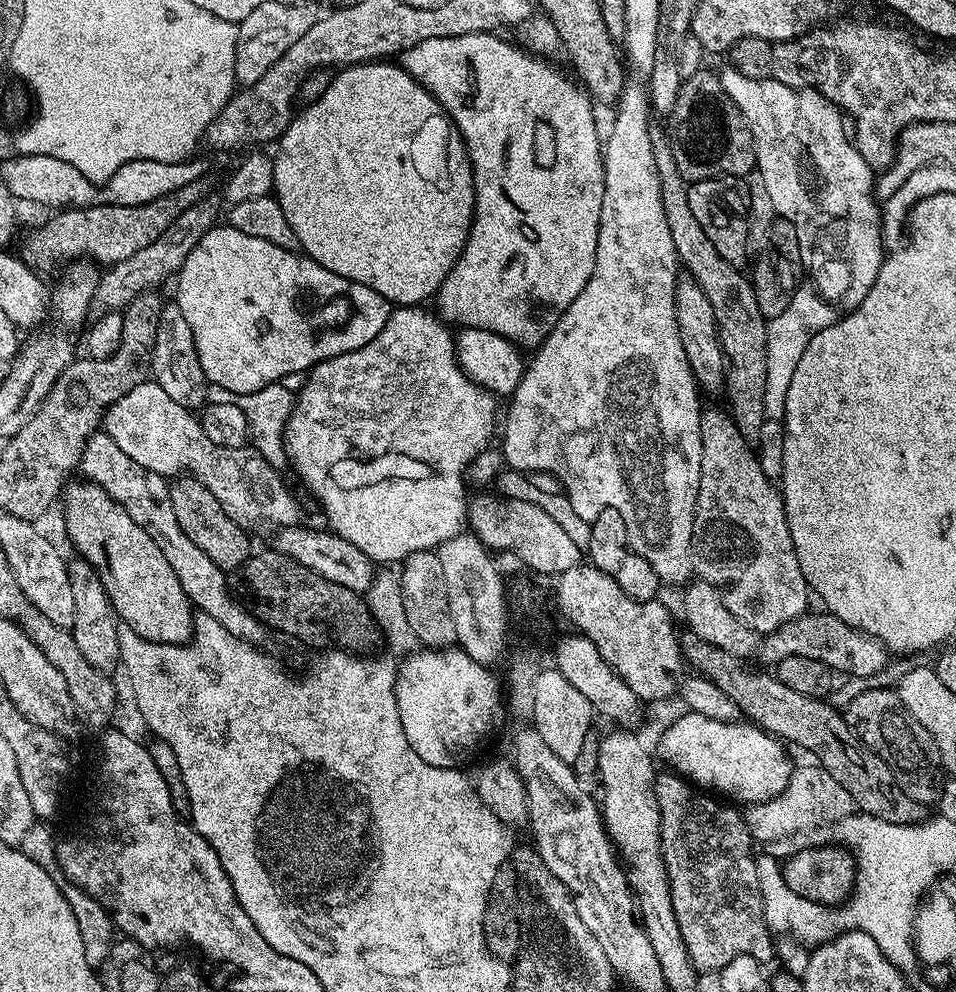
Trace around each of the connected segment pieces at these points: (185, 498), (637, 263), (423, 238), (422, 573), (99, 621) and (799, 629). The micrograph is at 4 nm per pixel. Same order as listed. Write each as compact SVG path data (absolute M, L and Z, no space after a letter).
M181 474L169 483L168 493L170 506L174 506L174 518L178 518L178 526L182 526L182 534L186 534L186 538L190 538L198 550L203 550L214 566L235 570L253 555L254 547L248 541L249 533L236 524L230 514L226 514L226 510L222 510L218 498L214 498L214 494L210 494L210 490L206 490L198 478Z
M632 86L625 87L620 94L620 99L614 105L614 111L616 111L616 117L612 120L612 129L606 132L606 139L602 144L604 193L602 194L602 210L598 226L594 274L590 274L590 282L586 282L586 286L582 286L582 294L578 294L578 298L574 298L574 302L570 302L570 306L564 311L562 318L558 318L556 325L548 331L548 336L544 339L543 344L531 353L532 358L530 356L527 361L524 376L507 401L509 402L508 417L505 420L503 417L502 420L502 432L504 428L502 451L505 465L509 469L516 469L527 474L549 472L550 475L557 476L561 484L559 487L568 496L571 505L574 506L575 513L580 518L591 522L594 518L598 518L598 514L602 514L604 508L618 510L618 514L626 526L628 545L632 547L632 551L638 553L646 562L650 562L654 574L665 585L680 583L683 585L693 575L690 542L694 530L698 482L702 470L701 393L698 391L694 374L690 370L690 362L686 362L686 350L682 350L682 338L678 334L678 318L674 318L674 290L678 275L678 261L674 238L670 238L670 226L666 226L666 210L662 208L660 179L658 178L658 170L654 166L654 154L648 133L650 99L647 91L641 90L639 92Z
M369 62L341 67L329 79L327 90L317 100L304 107L308 108L302 109L301 112L299 109L288 123L286 131L281 134L275 145L277 148L272 162L274 195L282 206L282 214L286 214L286 222L290 222L294 234L298 234L303 255L342 278L350 278L350 282L370 286L370 290L382 294L382 298L388 301L389 305L420 306L431 301L466 246L466 238L472 229L472 215L476 209L476 191L471 171L452 172L452 156L448 153L450 121L444 107L396 62Z
M435 551L415 552L402 561L398 572L402 603L417 641L432 650L443 650L456 644L454 618L450 618L450 598L446 594L446 578L442 575L442 562Z
M73 558L67 561L67 566L70 586L74 586L74 622L70 629L74 643L78 650L82 650L82 655L86 657L86 662L90 662L90 666L105 674L115 673L115 668L117 671L120 664L118 634L121 625L115 610L112 609L110 598L90 562Z
M809 610L804 615L786 622L777 632L767 633L759 641L758 656L761 656L768 663L765 665L768 666L775 666L778 662L782 662L782 658L790 658L791 656L818 658L818 662L822 662L826 667L832 669L833 673L849 672L852 676L872 676L875 672L880 672L887 666L890 652L878 638L860 632L857 628L851 628L846 622L842 622L842 618L831 615L824 610L820 610L820 613Z

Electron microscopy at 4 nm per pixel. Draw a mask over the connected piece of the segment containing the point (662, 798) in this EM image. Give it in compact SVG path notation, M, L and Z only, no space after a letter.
M664 770L657 775L656 798L660 815L660 857L664 860L664 870L668 875L670 902L682 942L686 942L690 962L696 967L697 973L719 972L726 962L730 962L730 958L742 954L750 954L761 962L771 961L774 956L774 936L764 921L760 893L762 875L752 857L754 841L743 815L727 808L732 807L727 803L697 790L672 770Z

